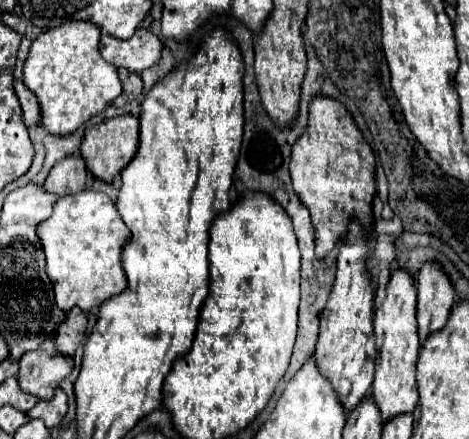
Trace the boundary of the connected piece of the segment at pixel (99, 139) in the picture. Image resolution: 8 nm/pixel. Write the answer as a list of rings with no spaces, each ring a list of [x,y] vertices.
[[[116,115],[112,119],[106,119],[86,129],[82,145],[80,145],[80,153],[86,159],[86,167],[94,177],[112,183],[114,177],[130,163],[130,159],[136,153],[136,147],[138,147],[138,117]]]

